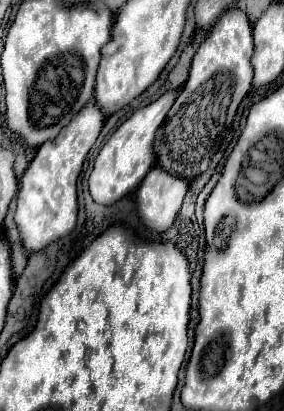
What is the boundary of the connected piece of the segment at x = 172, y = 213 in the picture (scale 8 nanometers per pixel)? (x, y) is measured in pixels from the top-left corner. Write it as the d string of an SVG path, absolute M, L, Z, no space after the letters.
M153 167L137 189L137 213L141 221L153 231L167 231L181 209L187 189L189 179L179 179L167 175L161 167Z

